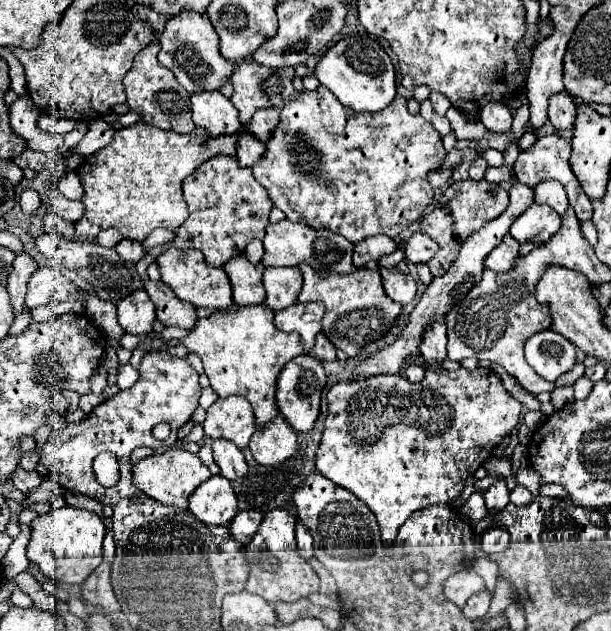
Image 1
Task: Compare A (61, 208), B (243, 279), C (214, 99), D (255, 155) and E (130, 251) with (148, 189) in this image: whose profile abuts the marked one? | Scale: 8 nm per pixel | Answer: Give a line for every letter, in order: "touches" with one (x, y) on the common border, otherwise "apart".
A: touches (83, 211)
B: apart
C: touches (215, 137)
D: touches (237, 144)
E: touches (133, 239)

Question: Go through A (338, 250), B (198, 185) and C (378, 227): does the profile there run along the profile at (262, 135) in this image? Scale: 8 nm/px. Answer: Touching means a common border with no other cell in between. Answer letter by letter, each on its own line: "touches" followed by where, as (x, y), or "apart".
A: apart
B: apart
C: touches (275, 127)

